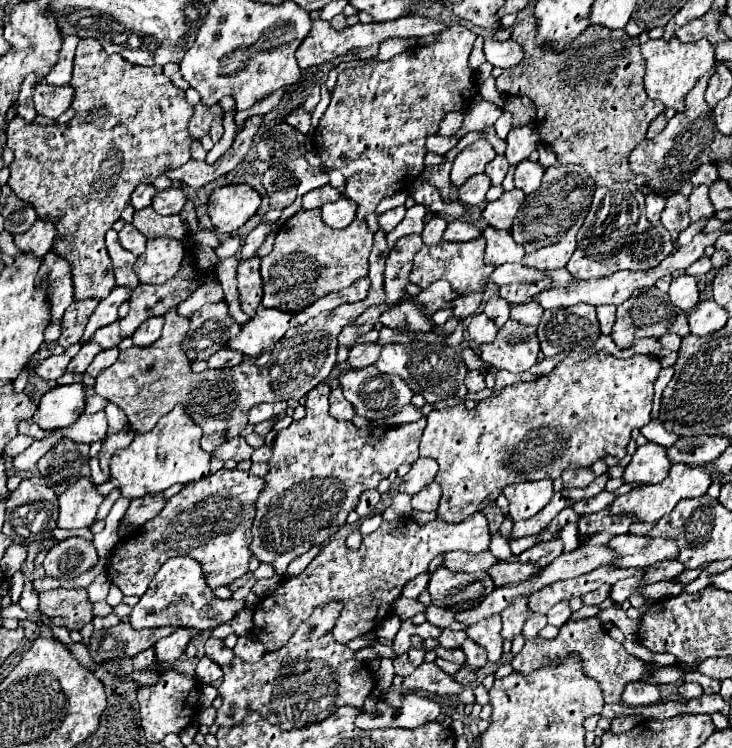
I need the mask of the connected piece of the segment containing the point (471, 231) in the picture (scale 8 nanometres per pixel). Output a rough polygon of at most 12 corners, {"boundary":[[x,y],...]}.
{"boundary":[[451,220],[443,240],[469,242],[481,236],[477,226]]}

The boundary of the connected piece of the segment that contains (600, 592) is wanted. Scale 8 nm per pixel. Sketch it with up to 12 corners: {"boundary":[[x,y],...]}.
{"boundary":[[611,586],[601,588],[583,596],[583,604],[599,606],[607,598]]}

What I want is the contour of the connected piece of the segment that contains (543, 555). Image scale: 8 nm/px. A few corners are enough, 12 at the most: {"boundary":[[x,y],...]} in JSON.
{"boundary":[[559,538],[539,542],[521,552],[519,562],[543,568],[553,562],[563,544]]}

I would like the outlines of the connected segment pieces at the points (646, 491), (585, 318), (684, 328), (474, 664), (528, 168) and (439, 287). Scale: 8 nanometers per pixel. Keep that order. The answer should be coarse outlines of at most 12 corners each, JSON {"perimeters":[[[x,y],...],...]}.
{"perimeters":[[[673,464],[653,486],[617,496],[611,516],[655,524],[711,484],[704,466]],[[595,308],[545,310],[537,336],[545,356],[599,338]],[[659,288],[633,292],[617,306],[611,338],[667,332],[687,336],[687,316]],[[467,640],[463,650],[467,668],[479,670],[487,664],[487,652]],[[523,160],[515,168],[515,188],[531,194],[545,170]],[[433,282],[421,290],[417,302],[427,314],[449,308],[457,296],[449,282]]]}

